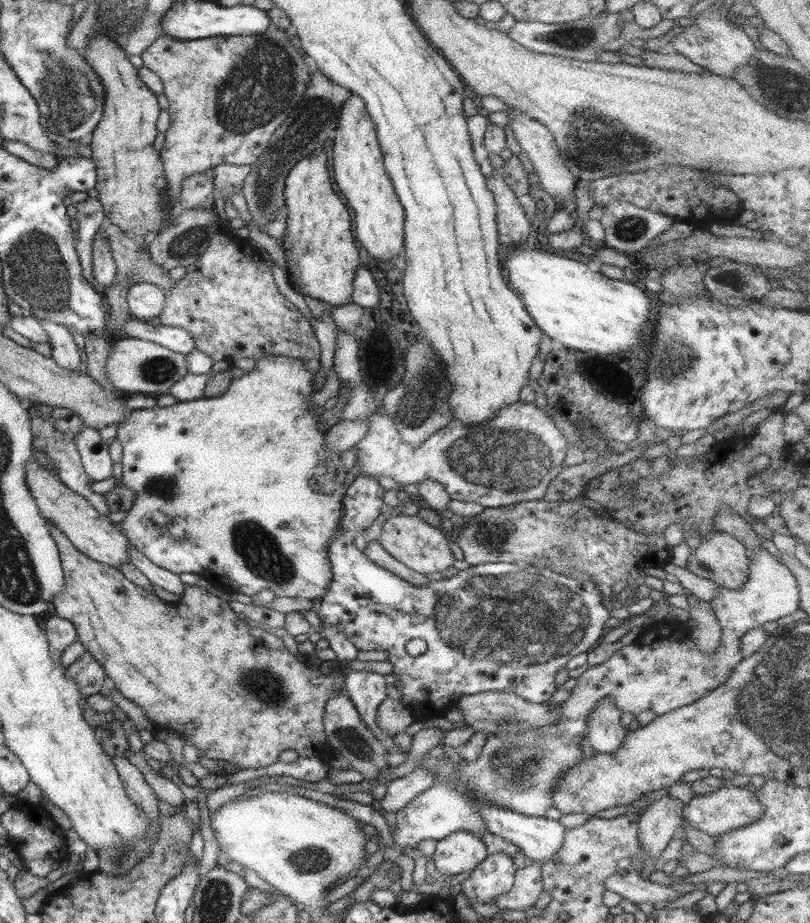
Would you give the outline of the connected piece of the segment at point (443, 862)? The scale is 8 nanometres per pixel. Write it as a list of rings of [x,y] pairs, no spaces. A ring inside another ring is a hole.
[[[460,831],[437,841],[433,859],[435,869],[448,877],[472,873],[487,856],[482,838]]]

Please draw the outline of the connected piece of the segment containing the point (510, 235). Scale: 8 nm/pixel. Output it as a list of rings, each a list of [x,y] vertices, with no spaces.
[[[501,171],[485,178],[488,190],[496,201],[496,222],[498,242],[504,248],[521,244],[530,234],[530,220],[525,216],[523,204],[505,181]]]

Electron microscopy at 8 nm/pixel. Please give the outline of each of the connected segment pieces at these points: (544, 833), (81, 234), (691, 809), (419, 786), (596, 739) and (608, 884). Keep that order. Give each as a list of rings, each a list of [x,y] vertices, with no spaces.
[[[472,801],[472,806],[478,808],[478,812],[482,816],[482,822],[486,823],[488,831],[501,836],[504,840],[510,842],[513,848],[522,851],[536,863],[555,860],[555,856],[559,854],[559,850],[564,842],[565,832],[567,831],[567,828],[560,824],[560,822],[546,817],[520,815],[512,810],[498,807],[496,804],[486,805],[482,801]]]
[[[88,197],[86,200],[74,203],[77,209],[78,243],[76,252],[82,268],[82,276],[91,285],[93,278],[93,236],[107,222],[102,203],[98,198]]]
[[[731,785],[723,786],[718,791],[707,795],[694,794],[692,800],[683,806],[684,821],[713,837],[752,824],[760,820],[760,816],[764,816],[764,807],[760,798],[746,788]]]
[[[418,768],[418,770],[410,772],[408,776],[389,782],[386,796],[380,802],[382,809],[385,813],[396,814],[413,802],[421,792],[430,789],[435,784],[434,781],[436,781],[436,776],[430,770]]]
[[[605,696],[595,705],[589,716],[589,730],[586,736],[595,753],[612,755],[622,747],[624,738],[630,732],[624,726],[622,716],[623,713],[613,705],[609,696]]]
[[[637,866],[630,872],[620,871],[604,880],[604,889],[616,892],[621,897],[631,900],[634,904],[641,902],[672,902],[677,898],[684,897],[687,893],[670,889],[669,886],[653,884],[642,879],[637,872]]]

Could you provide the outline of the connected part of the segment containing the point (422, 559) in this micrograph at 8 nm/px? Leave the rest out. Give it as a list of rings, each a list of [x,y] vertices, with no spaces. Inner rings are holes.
[[[392,515],[383,524],[383,529],[377,542],[388,554],[391,554],[396,560],[404,564],[404,566],[425,575],[427,573],[432,574],[433,572],[448,570],[455,561],[450,548],[452,542],[449,540],[448,534],[445,534],[440,528],[430,526],[418,515]]]

